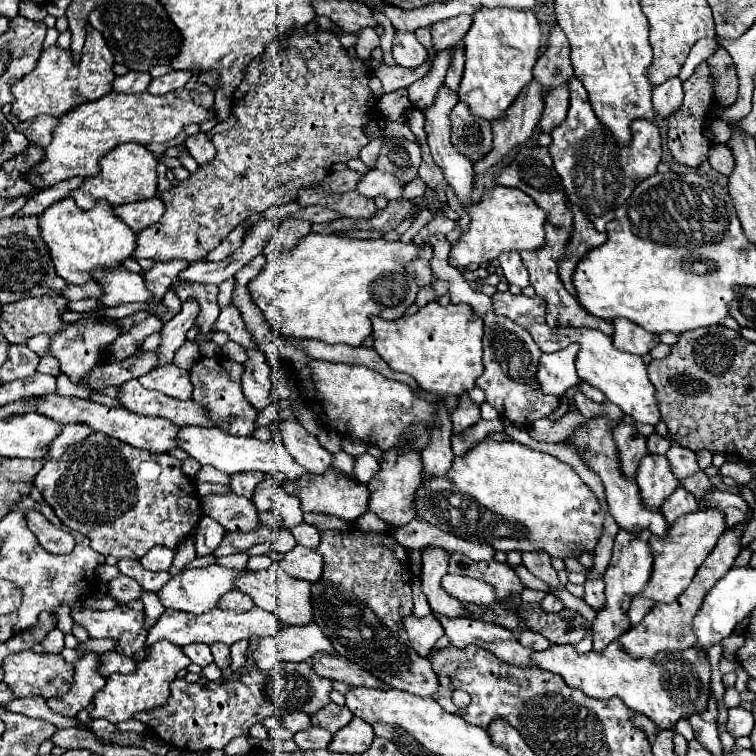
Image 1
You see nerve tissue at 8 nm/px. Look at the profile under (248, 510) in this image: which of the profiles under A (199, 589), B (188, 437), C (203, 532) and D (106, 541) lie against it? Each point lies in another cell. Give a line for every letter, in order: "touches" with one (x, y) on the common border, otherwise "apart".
A: apart
B: apart
C: touches (216, 520)
D: touches (200, 505)

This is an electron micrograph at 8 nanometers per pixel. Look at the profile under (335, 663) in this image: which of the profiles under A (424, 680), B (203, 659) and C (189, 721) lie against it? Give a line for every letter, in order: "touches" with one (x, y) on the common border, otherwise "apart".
A: touches (364, 669)
B: apart
C: touches (318, 674)

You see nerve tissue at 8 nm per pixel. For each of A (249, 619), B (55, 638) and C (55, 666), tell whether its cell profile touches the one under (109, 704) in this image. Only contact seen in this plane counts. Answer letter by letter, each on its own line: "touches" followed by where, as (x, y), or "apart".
A: touches (166, 640)
B: apart
C: apart

